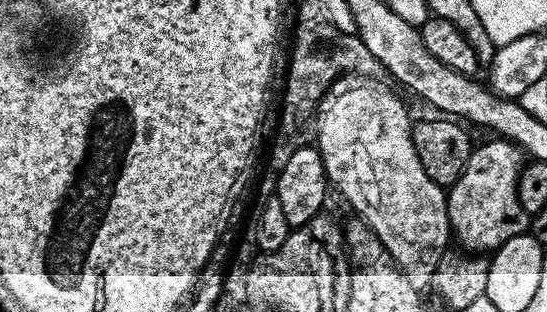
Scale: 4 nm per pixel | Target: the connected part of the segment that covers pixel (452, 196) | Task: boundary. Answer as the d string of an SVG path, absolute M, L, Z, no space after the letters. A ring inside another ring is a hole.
M491 139L484 145L476 144L461 175L446 190L447 222L451 225L454 240L459 240L464 250L472 255L487 255L500 249L509 239L528 232L529 214L519 202L519 175L525 168L525 154L517 145L502 139Z

